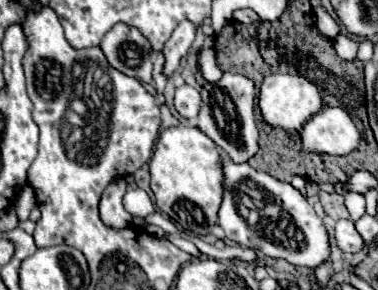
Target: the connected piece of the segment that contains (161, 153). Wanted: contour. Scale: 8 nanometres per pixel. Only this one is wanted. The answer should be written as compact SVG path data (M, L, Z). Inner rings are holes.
M173 126L159 134L151 166L151 190L157 208L175 224L197 236L207 234L207 226L215 224L221 204L223 172L219 166L219 150L215 142L193 126Z

